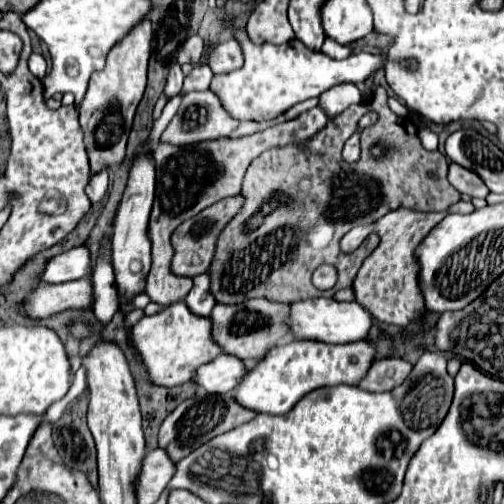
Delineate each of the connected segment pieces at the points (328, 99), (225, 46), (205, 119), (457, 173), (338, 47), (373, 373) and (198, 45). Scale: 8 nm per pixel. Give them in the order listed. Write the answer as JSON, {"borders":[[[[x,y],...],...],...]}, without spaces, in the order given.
{"borders":[[[[339,84],[335,86],[333,90],[327,90],[325,94],[321,94],[319,98],[319,108],[323,106],[327,118],[335,118],[337,114],[341,114],[343,110],[347,110],[349,106],[353,104],[359,104],[363,98],[361,98],[361,92],[357,86],[353,84]]],[[[235,40],[219,42],[209,52],[207,64],[213,70],[213,74],[227,74],[227,72],[233,72],[233,70],[241,68],[243,66],[243,54],[241,54],[239,44]]],[[[205,90],[205,92],[187,92],[187,94],[183,94],[183,100],[181,100],[181,106],[179,106],[177,114],[173,116],[173,120],[169,122],[169,126],[165,128],[165,132],[161,134],[159,140],[165,142],[165,144],[171,144],[171,146],[189,146],[189,144],[205,142],[205,140],[241,138],[241,136],[249,136],[249,134],[267,130],[267,128],[271,128],[275,124],[289,122],[289,120],[297,118],[299,114],[303,114],[303,112],[315,108],[315,106],[317,106],[317,98],[311,98],[311,100],[305,100],[301,104],[293,106],[293,110],[287,110],[281,118],[275,118],[275,120],[269,120],[269,122],[237,122],[237,120],[229,118],[229,114],[225,114],[225,110],[221,108],[219,98],[211,90]]],[[[459,164],[449,166],[449,176],[447,178],[449,178],[449,184],[455,190],[459,190],[461,194],[469,194],[469,196],[475,196],[475,198],[485,198],[489,194],[483,180],[475,172],[471,172],[471,170],[467,170]]],[[[327,38],[323,42],[323,54],[327,54],[329,58],[347,58],[351,54],[351,50],[349,50],[349,46],[343,46],[343,44]]],[[[383,358],[375,360],[373,366],[367,370],[363,380],[357,384],[367,392],[387,392],[399,386],[411,372],[411,364],[403,358]]],[[[195,34],[195,36],[191,36],[191,38],[183,44],[183,48],[181,48],[181,52],[179,52],[179,62],[181,62],[181,64],[185,64],[185,62],[197,64],[199,58],[201,58],[201,54],[203,54],[203,40],[201,40],[199,34]]]]}

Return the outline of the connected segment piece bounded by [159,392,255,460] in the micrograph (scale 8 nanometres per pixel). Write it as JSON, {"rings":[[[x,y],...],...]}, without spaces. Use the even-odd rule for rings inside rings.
{"rings":[[[199,392],[193,398],[187,398],[185,402],[181,402],[165,418],[165,422],[161,424],[161,430],[159,430],[159,448],[163,448],[171,460],[181,460],[195,448],[199,448],[201,444],[209,442],[211,438],[215,438],[227,430],[233,430],[233,428],[249,422],[253,416],[255,416],[255,412],[237,406],[237,402],[233,402],[231,394]]]}

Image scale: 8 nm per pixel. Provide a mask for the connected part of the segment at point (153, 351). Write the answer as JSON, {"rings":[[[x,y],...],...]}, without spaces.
{"rings":[[[177,302],[153,316],[143,316],[131,328],[131,344],[133,350],[137,350],[137,356],[147,370],[149,380],[157,386],[173,388],[189,382],[201,364],[207,364],[221,354],[219,346],[211,342],[209,330],[209,318],[197,318],[195,314],[189,314],[185,302]]]}

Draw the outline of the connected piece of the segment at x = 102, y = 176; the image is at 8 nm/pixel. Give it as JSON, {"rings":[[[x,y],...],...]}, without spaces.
{"rings":[[[99,170],[99,172],[91,174],[85,190],[87,190],[87,196],[91,202],[99,202],[107,192],[107,170]]]}

